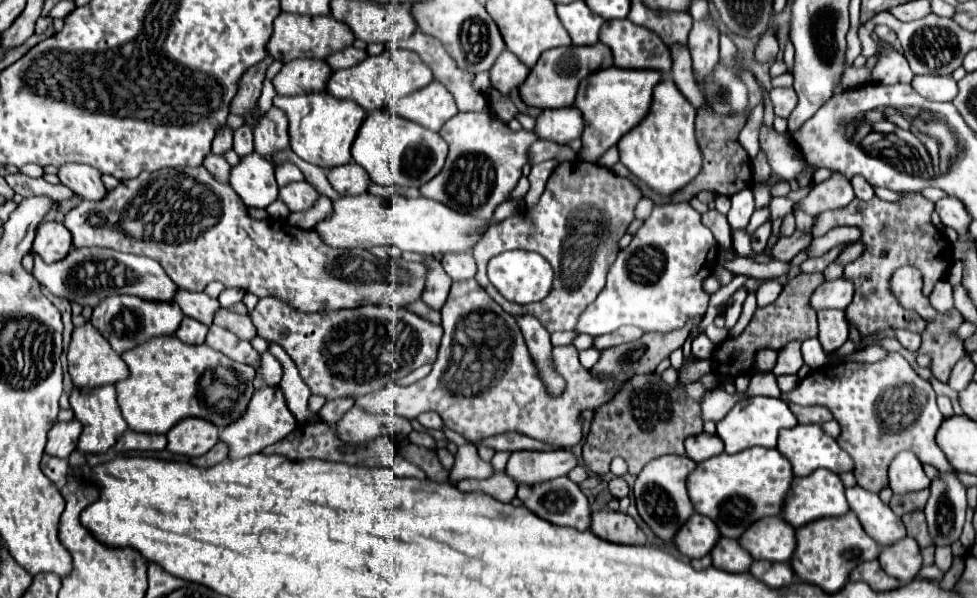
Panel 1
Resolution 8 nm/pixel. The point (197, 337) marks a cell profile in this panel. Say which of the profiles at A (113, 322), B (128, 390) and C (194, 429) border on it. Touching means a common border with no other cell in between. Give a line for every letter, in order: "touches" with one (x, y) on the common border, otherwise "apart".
A: touches (179, 324)
B: touches (188, 343)
C: apart

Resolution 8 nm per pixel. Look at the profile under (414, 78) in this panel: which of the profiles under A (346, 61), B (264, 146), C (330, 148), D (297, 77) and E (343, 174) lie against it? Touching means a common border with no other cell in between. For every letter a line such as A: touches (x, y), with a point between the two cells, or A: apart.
A: touches (353, 66)
B: apart
C: touches (347, 99)
D: touches (328, 79)
E: apart

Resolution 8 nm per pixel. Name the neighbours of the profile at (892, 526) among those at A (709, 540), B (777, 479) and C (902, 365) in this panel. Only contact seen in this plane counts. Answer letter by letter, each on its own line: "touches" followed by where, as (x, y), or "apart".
A: apart
B: apart
C: touches (867, 489)

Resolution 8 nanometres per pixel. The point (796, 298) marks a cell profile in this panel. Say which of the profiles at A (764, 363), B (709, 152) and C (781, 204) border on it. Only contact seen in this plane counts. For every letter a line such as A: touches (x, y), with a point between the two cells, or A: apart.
A: touches (757, 352)
B: apart
C: apart

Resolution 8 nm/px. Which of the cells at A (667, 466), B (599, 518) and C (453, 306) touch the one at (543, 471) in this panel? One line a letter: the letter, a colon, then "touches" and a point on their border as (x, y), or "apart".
A: apart
B: apart
C: touches (561, 448)

